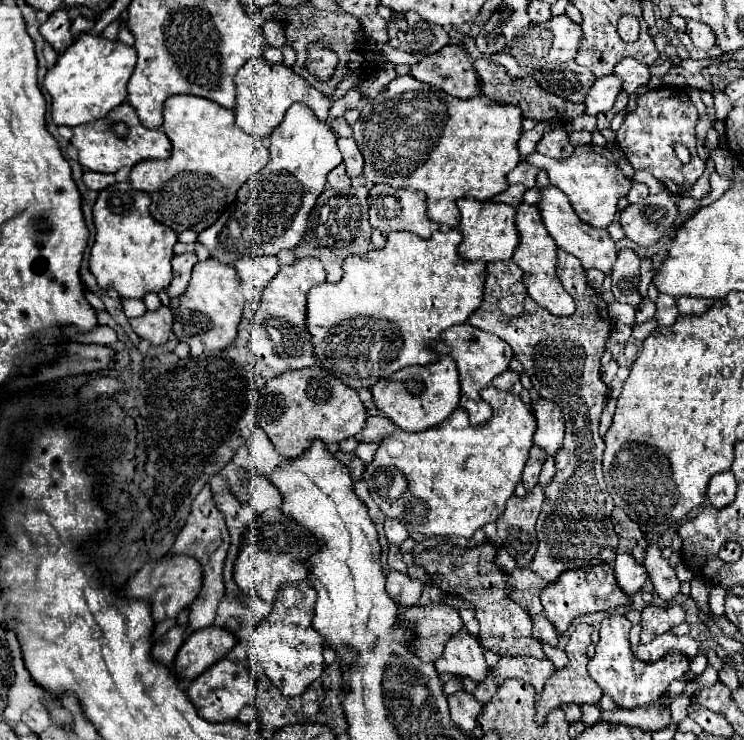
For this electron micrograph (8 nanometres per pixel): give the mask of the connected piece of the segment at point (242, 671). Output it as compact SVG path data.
M222 659L222 661L214 663L210 669L206 669L200 677L196 677L188 685L188 697L194 703L194 707L198 709L198 715L204 717L206 721L214 721L214 723L236 719L240 715L240 711L256 699L256 695L258 695L258 691L256 691L252 667L232 661L232 659Z

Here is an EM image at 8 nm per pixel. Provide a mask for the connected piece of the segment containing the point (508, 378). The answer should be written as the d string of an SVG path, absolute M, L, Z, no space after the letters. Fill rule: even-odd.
M508 369L508 371L504 371L502 375L498 375L494 381L492 381L492 385L494 387L498 387L498 389L510 389L510 391L514 391L514 393L520 393L522 391L522 383L520 383L520 375L518 373L514 373L512 369Z

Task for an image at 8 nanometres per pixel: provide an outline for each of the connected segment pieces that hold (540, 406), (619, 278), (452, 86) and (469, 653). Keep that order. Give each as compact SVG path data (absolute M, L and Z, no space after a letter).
M536 399L532 401L532 409L538 421L538 429L534 435L534 443L544 449L548 455L554 455L564 439L564 417L562 407L556 401Z
M632 249L620 251L612 269L612 293L616 301L638 307L638 303L642 301L636 285L638 279L640 279L640 257Z
M446 45L434 57L428 55L410 67L410 75L422 83L444 89L448 95L468 99L480 94L472 59L460 45Z
M466 629L456 633L446 643L442 659L438 659L434 667L438 673L466 677L466 679L472 679L474 683L484 681L488 675L488 665L486 665L480 641L472 637Z

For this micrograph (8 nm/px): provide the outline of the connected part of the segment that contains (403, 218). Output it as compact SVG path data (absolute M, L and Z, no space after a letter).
M374 185L368 193L368 203L370 203L370 225L372 225L372 245L374 249L382 249L386 245L386 235L390 231L410 231L410 233L416 233L424 239L430 239L434 231L440 229L438 223L430 221L426 217L426 213L414 213L414 207L416 207L416 201L418 201L418 195L422 197L422 203L424 203L424 193L420 191L406 191L406 189L392 189L390 185Z

